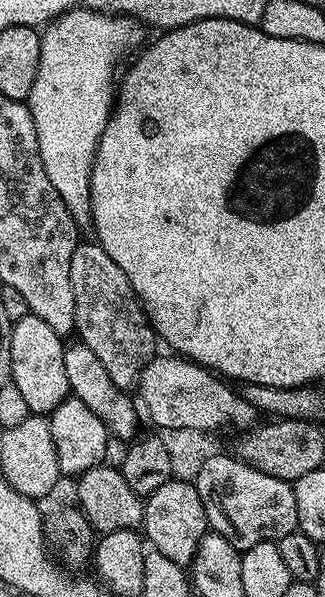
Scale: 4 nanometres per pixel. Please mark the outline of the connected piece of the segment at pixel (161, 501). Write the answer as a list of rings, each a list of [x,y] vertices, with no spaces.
[[[173,480],[147,495],[144,502],[143,537],[150,543],[151,549],[162,552],[162,556],[174,560],[174,564],[187,567],[196,554],[202,536],[209,530],[202,500],[198,500],[198,492],[191,481]]]

